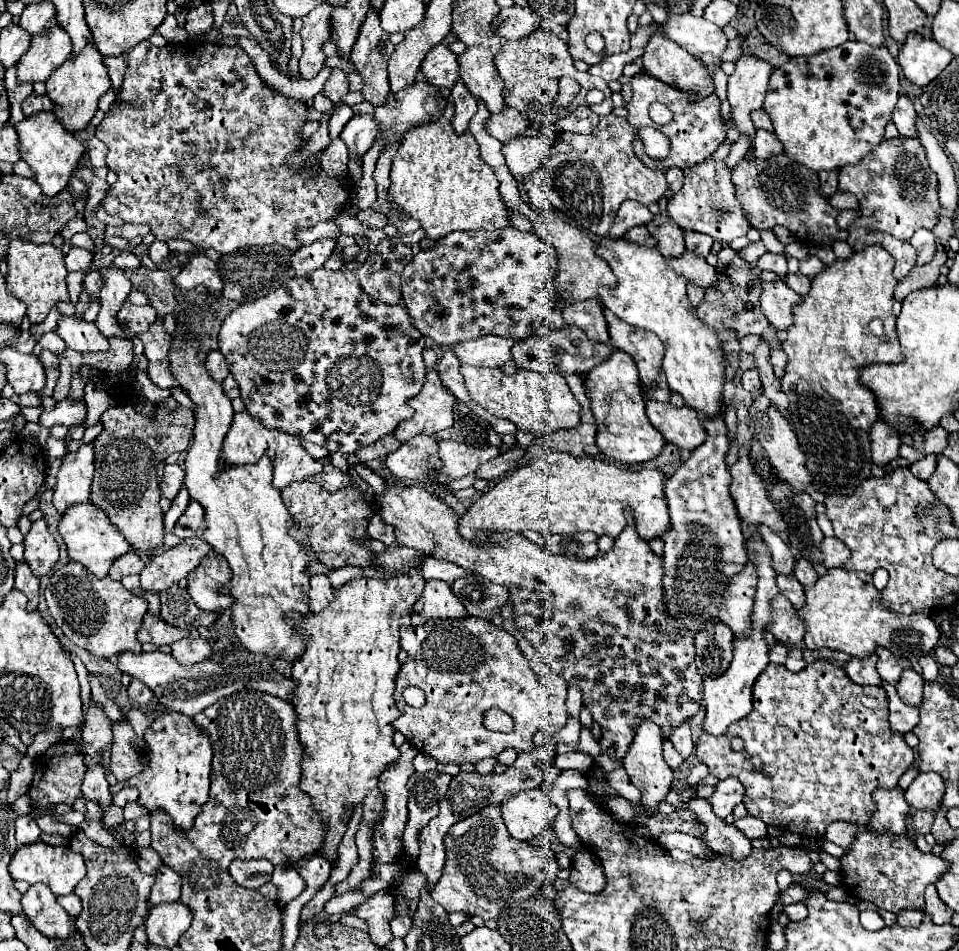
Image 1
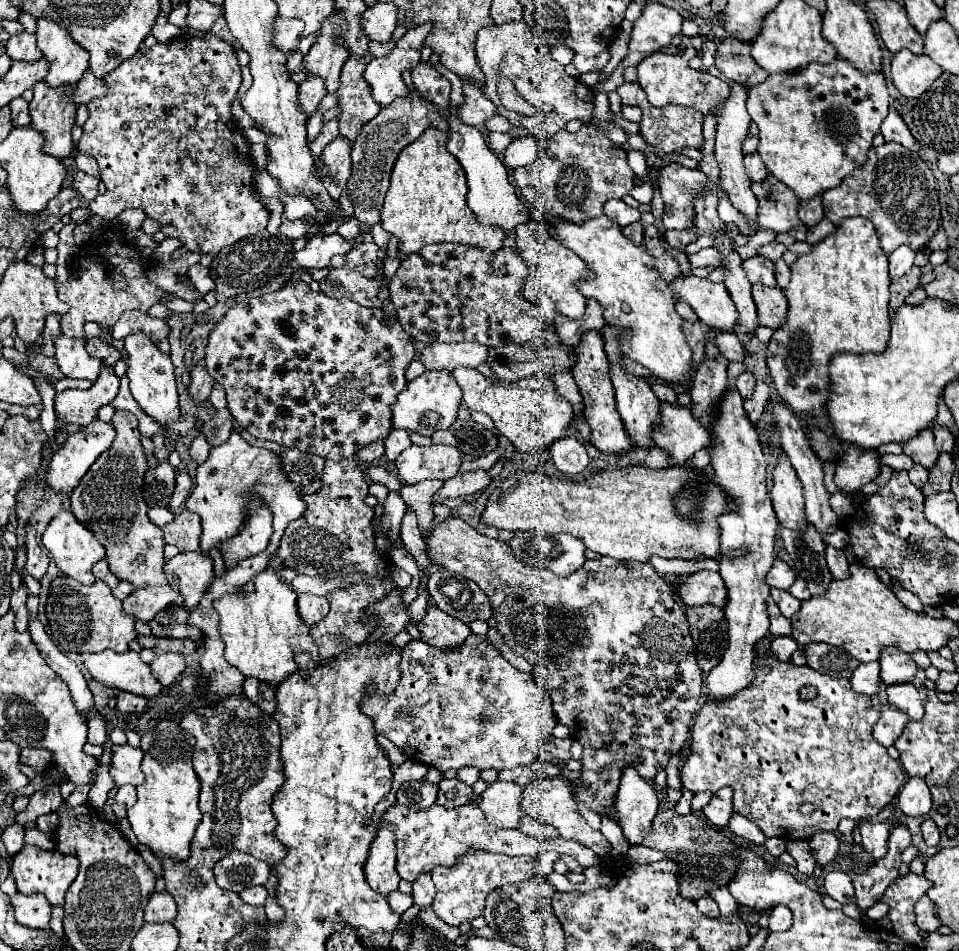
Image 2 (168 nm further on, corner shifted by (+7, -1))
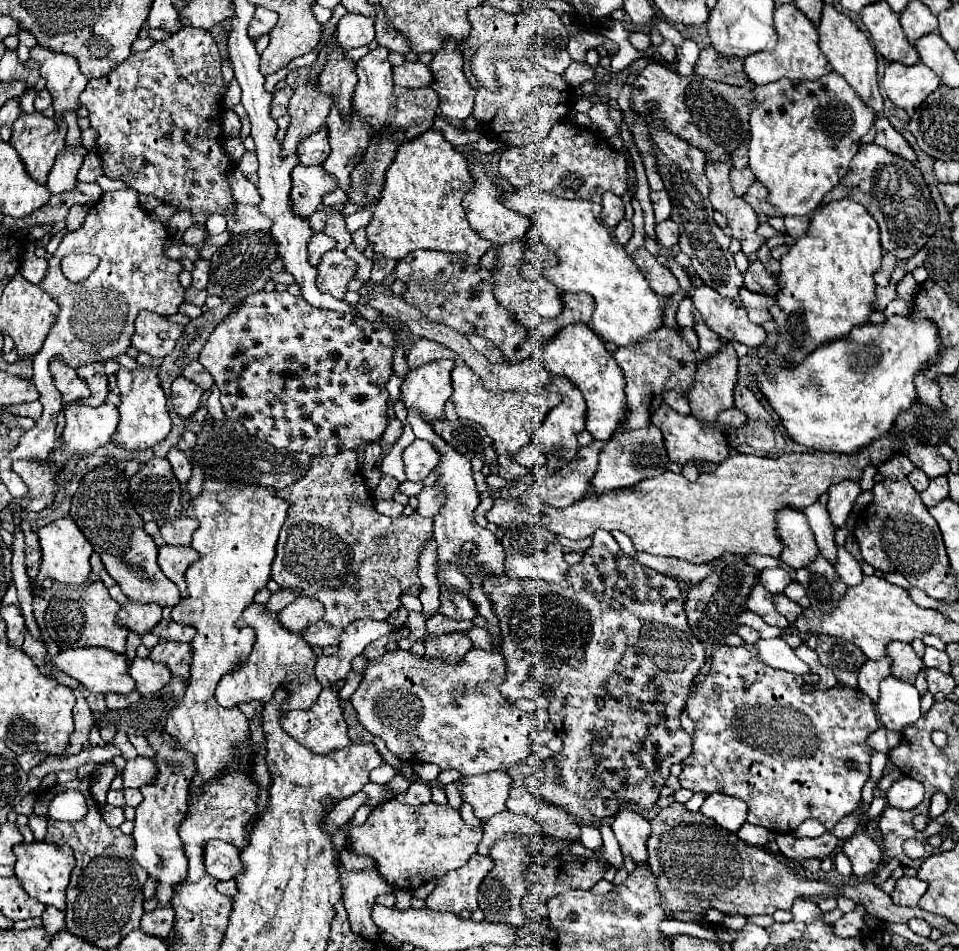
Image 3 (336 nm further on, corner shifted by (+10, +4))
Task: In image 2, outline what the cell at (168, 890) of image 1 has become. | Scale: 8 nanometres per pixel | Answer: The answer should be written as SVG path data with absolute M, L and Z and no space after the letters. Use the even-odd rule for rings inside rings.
M154 893L144 909L146 923L172 923L176 919L176 903L170 893Z

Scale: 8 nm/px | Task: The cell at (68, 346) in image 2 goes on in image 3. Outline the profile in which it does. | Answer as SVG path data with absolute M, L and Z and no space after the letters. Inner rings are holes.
M55 356L51 360L51 376L55 380L55 386L63 394L63 404L71 404L83 396L89 396L87 382L77 376L77 370L69 366L63 358Z

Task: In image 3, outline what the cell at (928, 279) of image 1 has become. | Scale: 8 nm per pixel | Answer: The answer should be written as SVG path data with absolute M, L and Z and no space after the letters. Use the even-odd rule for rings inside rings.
M887 284L877 288L877 298L875 298L875 310L885 310L885 306L897 298L897 284Z

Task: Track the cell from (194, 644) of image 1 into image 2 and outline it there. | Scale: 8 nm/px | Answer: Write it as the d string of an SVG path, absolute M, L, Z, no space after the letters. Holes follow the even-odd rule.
M158 655L152 663L150 663L150 671L154 675L154 679L158 679L158 683L162 685L162 689L166 689L176 675L180 675L184 671L184 655Z

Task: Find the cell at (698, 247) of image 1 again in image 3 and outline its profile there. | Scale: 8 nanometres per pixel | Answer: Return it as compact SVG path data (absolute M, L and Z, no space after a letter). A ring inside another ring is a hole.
M673 220L659 222L659 224L655 226L655 232L657 232L657 240L659 240L663 246L667 246L667 248L671 248L673 244L679 242L679 226L677 226Z

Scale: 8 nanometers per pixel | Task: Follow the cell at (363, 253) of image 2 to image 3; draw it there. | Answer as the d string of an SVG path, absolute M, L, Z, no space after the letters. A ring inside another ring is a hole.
M329 250L317 266L317 288L335 298L345 298L347 284L355 278L357 264L343 250Z

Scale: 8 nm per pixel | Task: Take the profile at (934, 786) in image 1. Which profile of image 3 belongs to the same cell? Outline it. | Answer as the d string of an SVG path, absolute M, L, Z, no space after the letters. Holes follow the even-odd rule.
M901 776L887 790L887 802L889 802L889 806L901 808L901 810L915 808L917 804L923 802L923 786L921 786L921 782L913 780L909 776Z

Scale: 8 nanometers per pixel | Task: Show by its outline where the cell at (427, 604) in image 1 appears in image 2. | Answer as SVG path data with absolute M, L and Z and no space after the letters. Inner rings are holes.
M438 607L428 609L424 621L418 623L418 631L420 631L420 639L424 643L428 643L430 647L436 647L440 651L452 651L456 647L460 647L466 637L470 635L470 627L450 615L446 615L444 611L440 611Z

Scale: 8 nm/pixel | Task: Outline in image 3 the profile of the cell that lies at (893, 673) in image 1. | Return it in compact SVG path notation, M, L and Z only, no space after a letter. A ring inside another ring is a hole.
M891 642L887 646L887 656L893 660L891 664L891 676L913 684L917 678L917 672L923 668L923 660L917 658L911 644Z

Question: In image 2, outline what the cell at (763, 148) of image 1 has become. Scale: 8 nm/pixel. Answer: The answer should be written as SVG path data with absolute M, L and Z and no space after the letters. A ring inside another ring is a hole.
M756 153L744 157L744 167L746 167L746 173L748 173L750 181L754 181L754 183L762 181L768 175L768 171L764 171L764 163L762 163L760 155L756 155Z

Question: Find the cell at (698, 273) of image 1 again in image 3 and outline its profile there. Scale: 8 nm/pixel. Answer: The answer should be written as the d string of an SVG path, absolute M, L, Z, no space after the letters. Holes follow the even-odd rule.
M697 286L691 290L695 310L703 316L705 324L727 342L741 342L745 346L759 346L765 342L763 326L749 322L745 308L733 300L725 300L711 286Z

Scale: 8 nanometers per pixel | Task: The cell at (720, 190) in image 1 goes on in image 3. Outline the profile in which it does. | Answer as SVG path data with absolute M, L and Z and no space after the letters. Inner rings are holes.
M659 190L659 192L651 192L651 202L653 202L653 210L655 210L655 222L663 222L671 218L671 198L669 194L665 194L667 190Z

